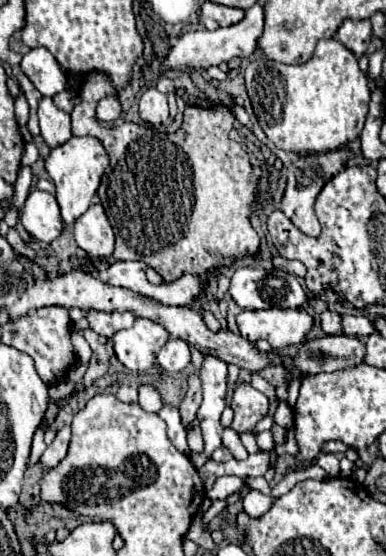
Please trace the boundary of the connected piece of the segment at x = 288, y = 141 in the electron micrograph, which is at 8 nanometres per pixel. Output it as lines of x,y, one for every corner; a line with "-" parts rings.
335,38
319,40
311,60
303,64
253,60
245,70
245,86
265,136
277,148
295,154
327,152
353,142
359,138
369,112
369,86
357,58

